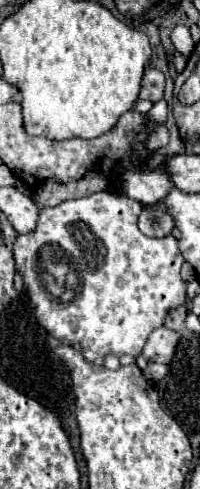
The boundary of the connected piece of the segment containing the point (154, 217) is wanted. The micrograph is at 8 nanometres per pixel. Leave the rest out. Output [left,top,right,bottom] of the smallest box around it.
[138,204,176,238]

